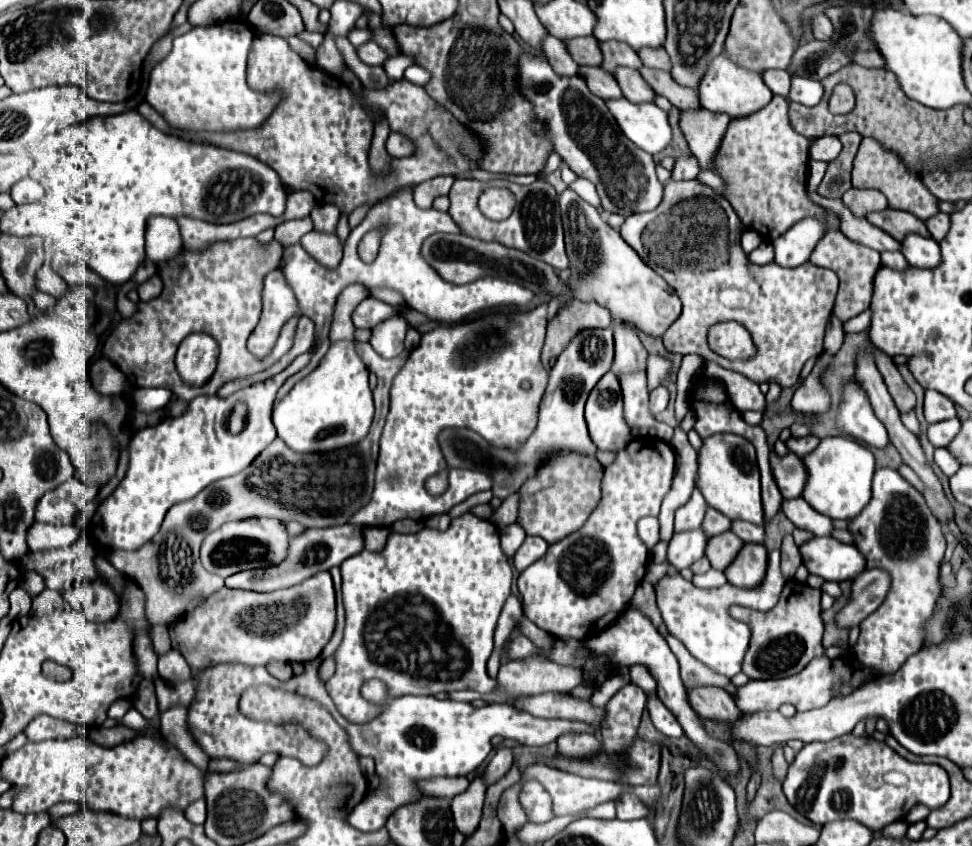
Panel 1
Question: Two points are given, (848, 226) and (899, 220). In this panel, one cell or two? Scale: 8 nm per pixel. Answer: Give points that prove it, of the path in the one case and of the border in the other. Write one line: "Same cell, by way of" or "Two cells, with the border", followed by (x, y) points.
Two cells, with the border (866, 218), (872, 225), (879, 227), (882, 231), (896, 239), (896, 241), (901, 242)

